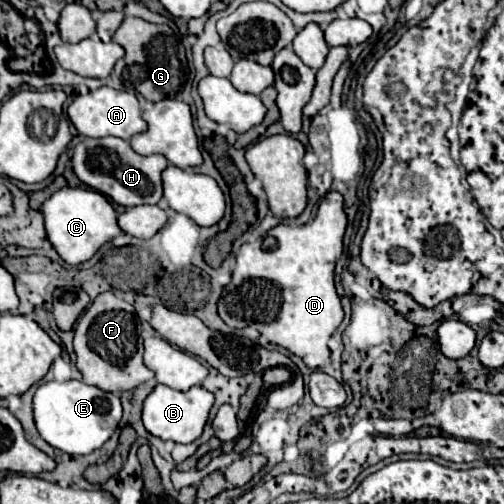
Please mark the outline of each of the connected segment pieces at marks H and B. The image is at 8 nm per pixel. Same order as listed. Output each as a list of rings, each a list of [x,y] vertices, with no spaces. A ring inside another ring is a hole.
[[[105,136],[105,138],[83,138],[73,150],[73,170],[77,178],[89,188],[109,196],[121,206],[139,206],[139,204],[157,204],[163,196],[161,172],[169,166],[167,158],[161,154],[141,156],[133,152],[129,142]]]
[[[157,384],[155,390],[143,402],[143,424],[149,434],[161,440],[173,440],[177,444],[191,444],[203,434],[211,406],[213,406],[213,396],[203,386],[193,386],[187,392],[179,392],[165,384]]]

